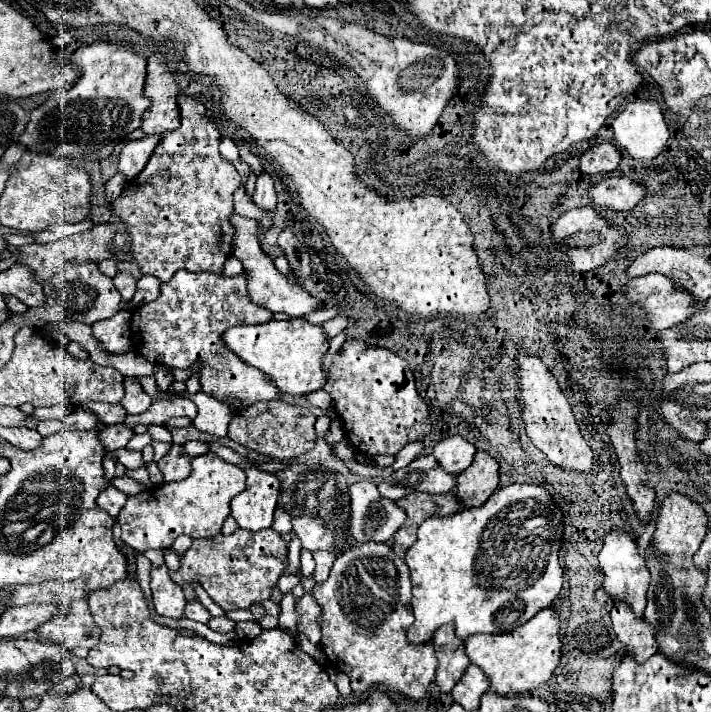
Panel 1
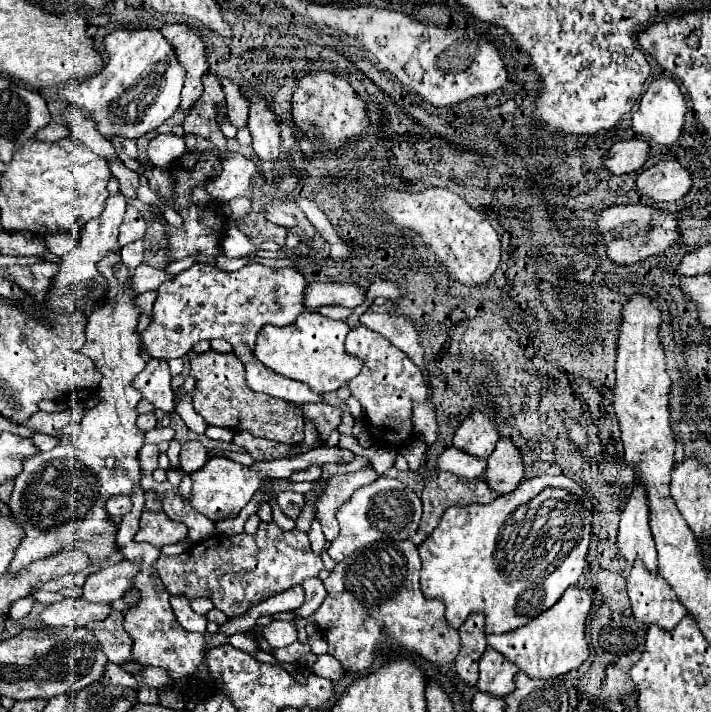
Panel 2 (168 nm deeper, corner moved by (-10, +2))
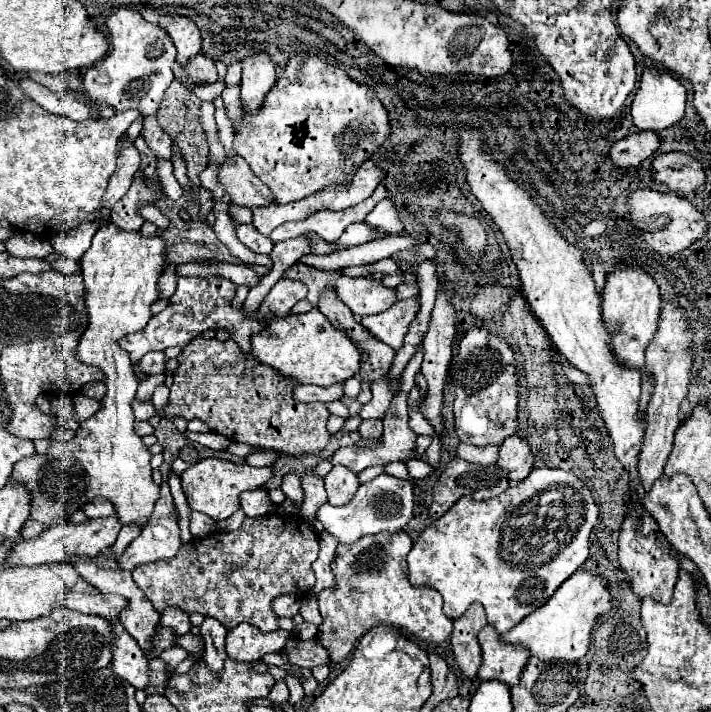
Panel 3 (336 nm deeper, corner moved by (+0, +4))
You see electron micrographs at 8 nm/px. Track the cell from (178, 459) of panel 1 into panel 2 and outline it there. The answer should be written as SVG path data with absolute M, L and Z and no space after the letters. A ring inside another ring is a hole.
M188 441L180 451L180 467L184 473L194 473L208 461L208 451L200 441Z

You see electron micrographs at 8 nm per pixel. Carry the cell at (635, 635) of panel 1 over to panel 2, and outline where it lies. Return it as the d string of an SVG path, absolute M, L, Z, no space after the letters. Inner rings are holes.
M634 561L632 565L628 575L628 595L634 617L646 625L656 623L668 631L686 615L686 607L678 601L668 581L658 573L646 571L642 561Z

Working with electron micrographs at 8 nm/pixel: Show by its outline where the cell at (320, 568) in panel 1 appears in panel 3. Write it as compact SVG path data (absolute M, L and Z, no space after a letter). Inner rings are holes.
M378 475L376 479L360 485L356 495L346 505L332 507L326 503L316 511L316 517L324 525L324 529L338 539L340 545L346 545L346 543L356 543L362 535L372 535L382 531L398 533L412 519L412 507L414 507L414 491L410 481L392 475Z

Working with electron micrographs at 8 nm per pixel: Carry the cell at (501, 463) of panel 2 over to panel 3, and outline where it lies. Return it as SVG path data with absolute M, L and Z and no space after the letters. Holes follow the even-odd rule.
M512 435L506 437L504 443L500 445L496 465L508 473L510 483L518 483L532 471L532 461L534 457L530 453L528 443Z

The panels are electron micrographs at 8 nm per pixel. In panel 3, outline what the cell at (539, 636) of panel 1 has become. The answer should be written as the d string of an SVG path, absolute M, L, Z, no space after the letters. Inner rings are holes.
M580 569L576 571L576 575L572 575L572 579L568 579L568 583L560 585L560 591L556 591L556 595L552 595L552 599L548 599L548 603L544 603L540 611L534 611L516 627L502 633L500 641L510 645L520 645L540 661L574 663L588 653L590 631L594 627L594 621L608 609L610 609L610 593L606 589L606 581Z

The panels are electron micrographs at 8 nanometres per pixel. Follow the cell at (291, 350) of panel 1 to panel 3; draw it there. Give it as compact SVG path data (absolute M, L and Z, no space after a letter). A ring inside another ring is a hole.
M312 309L308 313L288 315L286 319L272 319L272 323L268 323L268 327L264 331L260 331L258 335L252 335L250 345L252 345L252 355L262 365L276 369L280 375L284 375L296 383L312 383L312 385L320 385L320 387L330 387L334 383L342 383L342 381L350 379L360 367L360 351L356 351L356 347L352 347L350 339L346 339L346 335L342 331L336 331L328 323L328 317L322 315L318 309Z

